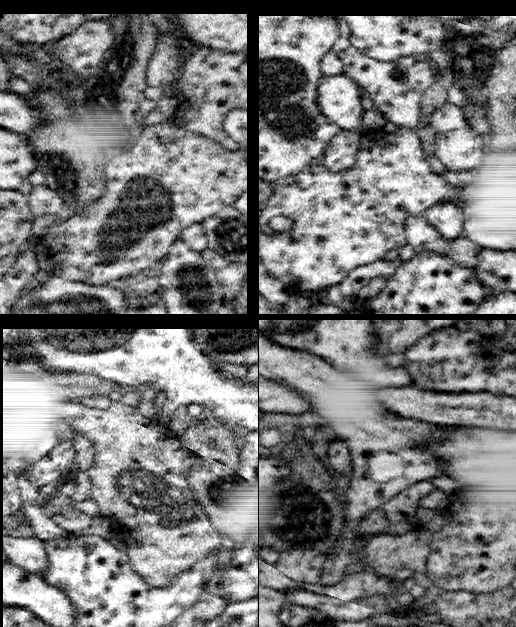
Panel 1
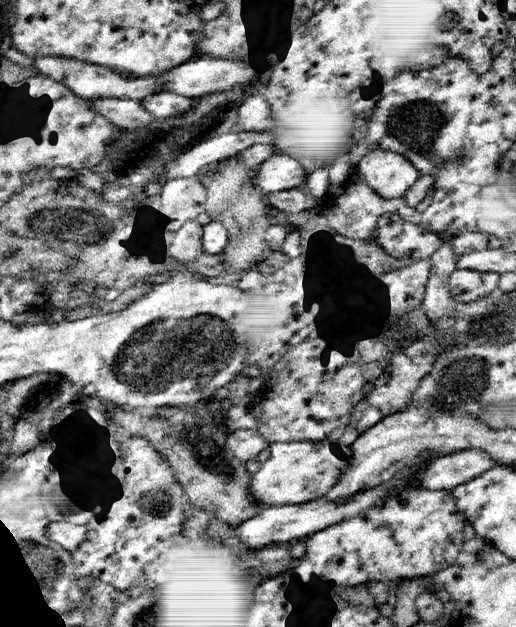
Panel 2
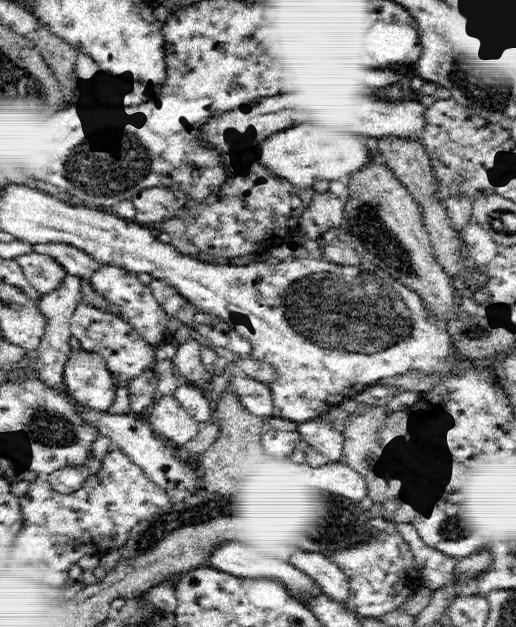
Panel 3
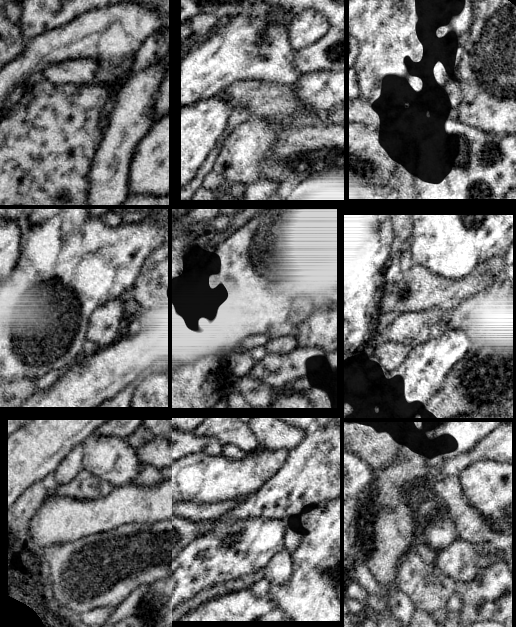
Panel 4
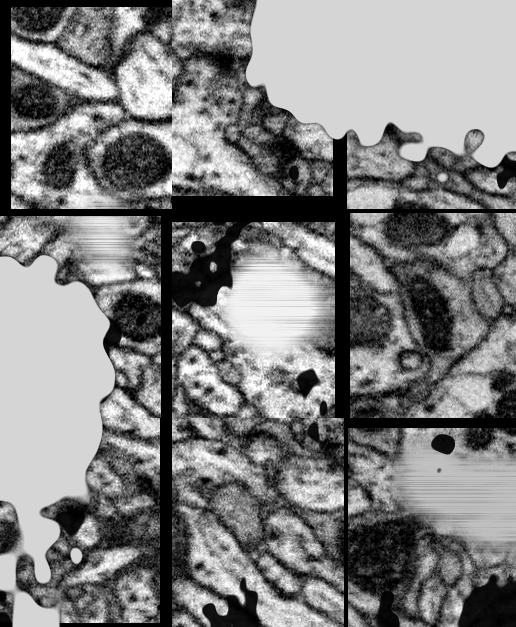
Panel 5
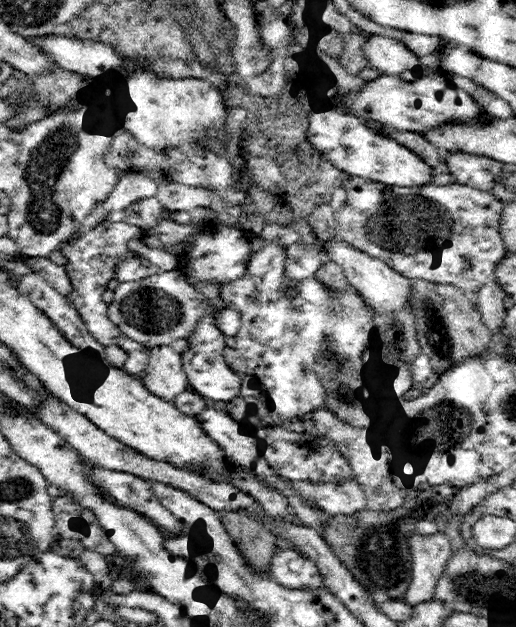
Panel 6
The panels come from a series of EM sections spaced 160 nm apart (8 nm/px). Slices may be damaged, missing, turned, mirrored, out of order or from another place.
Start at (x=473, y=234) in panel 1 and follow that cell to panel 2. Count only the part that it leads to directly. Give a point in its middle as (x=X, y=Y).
(x=167, y=104)

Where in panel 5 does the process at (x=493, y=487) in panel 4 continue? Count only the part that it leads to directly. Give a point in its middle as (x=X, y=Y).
(x=289, y=582)

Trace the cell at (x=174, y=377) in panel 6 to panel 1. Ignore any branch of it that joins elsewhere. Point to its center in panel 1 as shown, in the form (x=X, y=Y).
(x=462, y=150)

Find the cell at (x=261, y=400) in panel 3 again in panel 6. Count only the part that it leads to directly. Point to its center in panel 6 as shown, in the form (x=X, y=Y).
(x=207, y=374)

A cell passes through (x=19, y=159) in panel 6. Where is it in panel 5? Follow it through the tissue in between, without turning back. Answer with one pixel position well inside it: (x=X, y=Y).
(x=49, y=168)

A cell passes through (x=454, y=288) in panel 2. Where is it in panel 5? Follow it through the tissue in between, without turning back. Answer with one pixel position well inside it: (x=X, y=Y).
(x=95, y=273)

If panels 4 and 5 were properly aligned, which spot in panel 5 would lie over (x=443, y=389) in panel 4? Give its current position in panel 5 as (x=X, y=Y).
(x=315, y=506)

